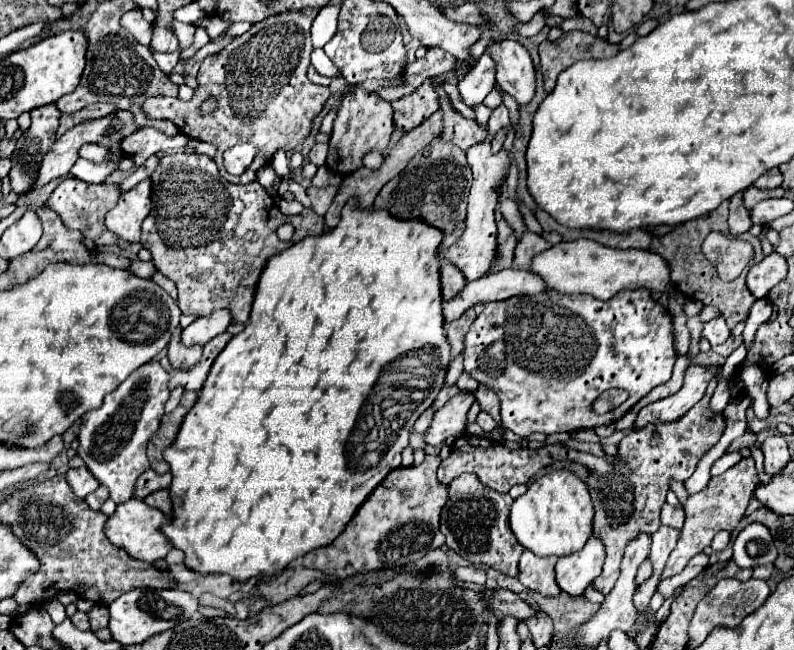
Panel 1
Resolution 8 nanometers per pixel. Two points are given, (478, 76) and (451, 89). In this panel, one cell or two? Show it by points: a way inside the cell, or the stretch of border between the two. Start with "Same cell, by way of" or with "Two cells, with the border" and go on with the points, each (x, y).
Two cells, with the border (457, 83), (458, 92), (460, 92), (460, 96), (462, 96), (464, 104), (473, 109)

